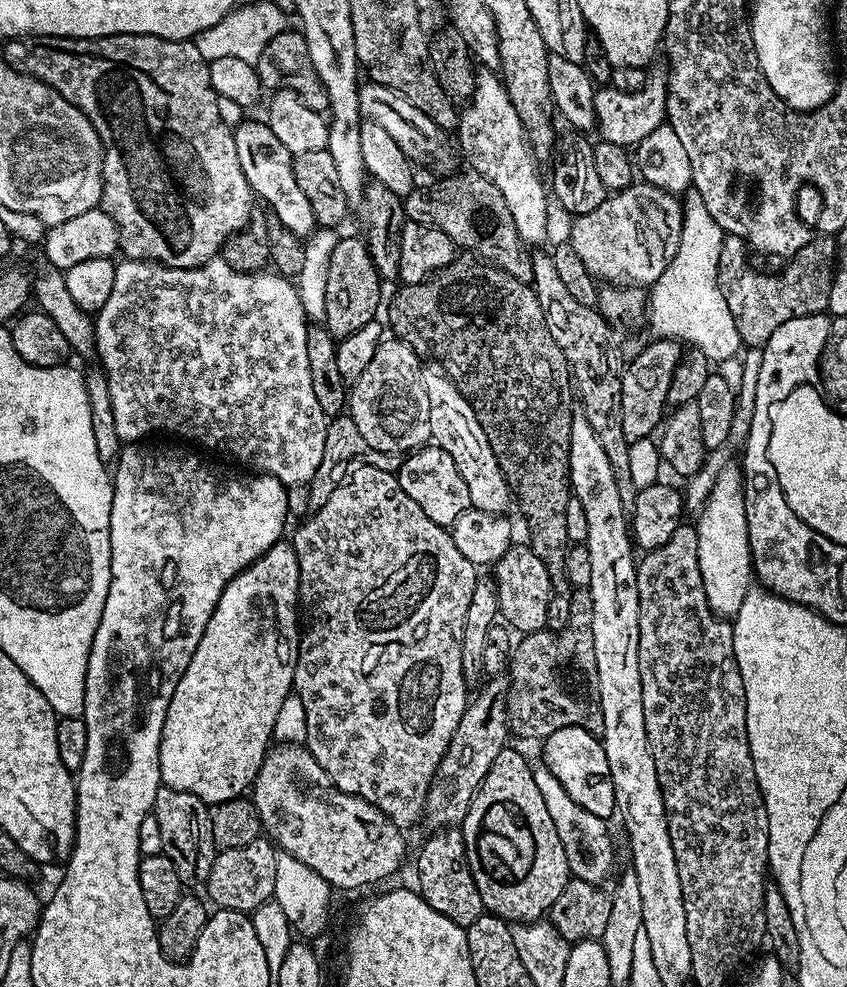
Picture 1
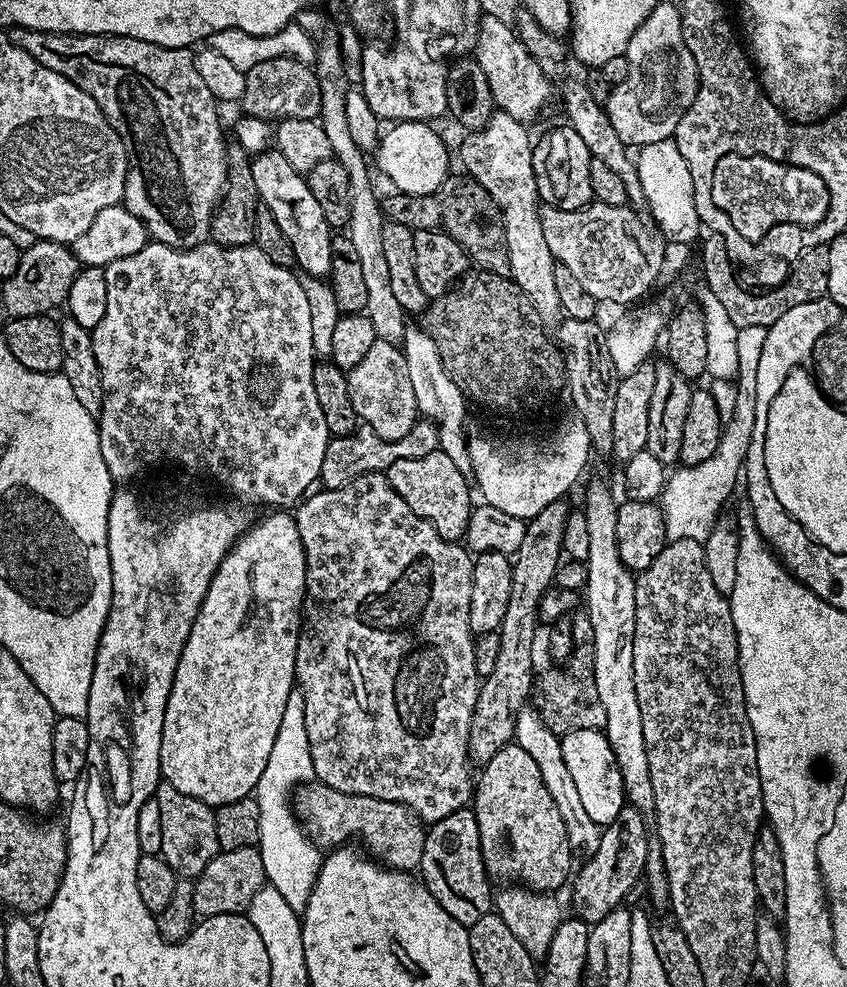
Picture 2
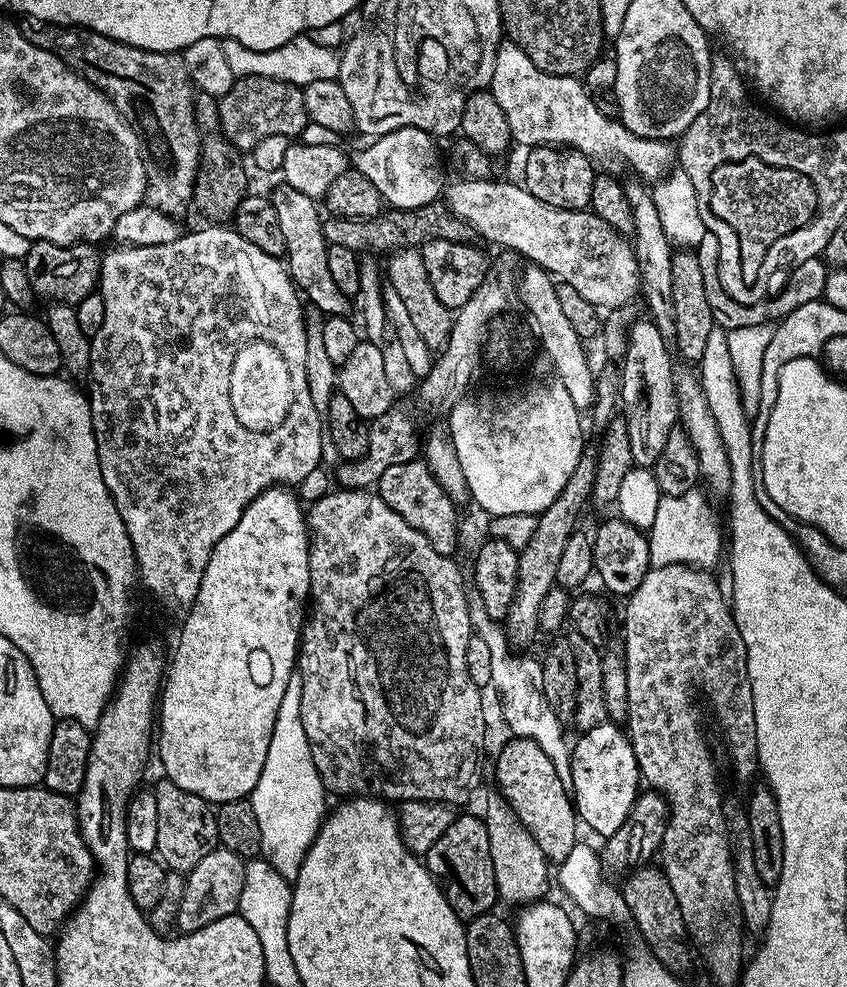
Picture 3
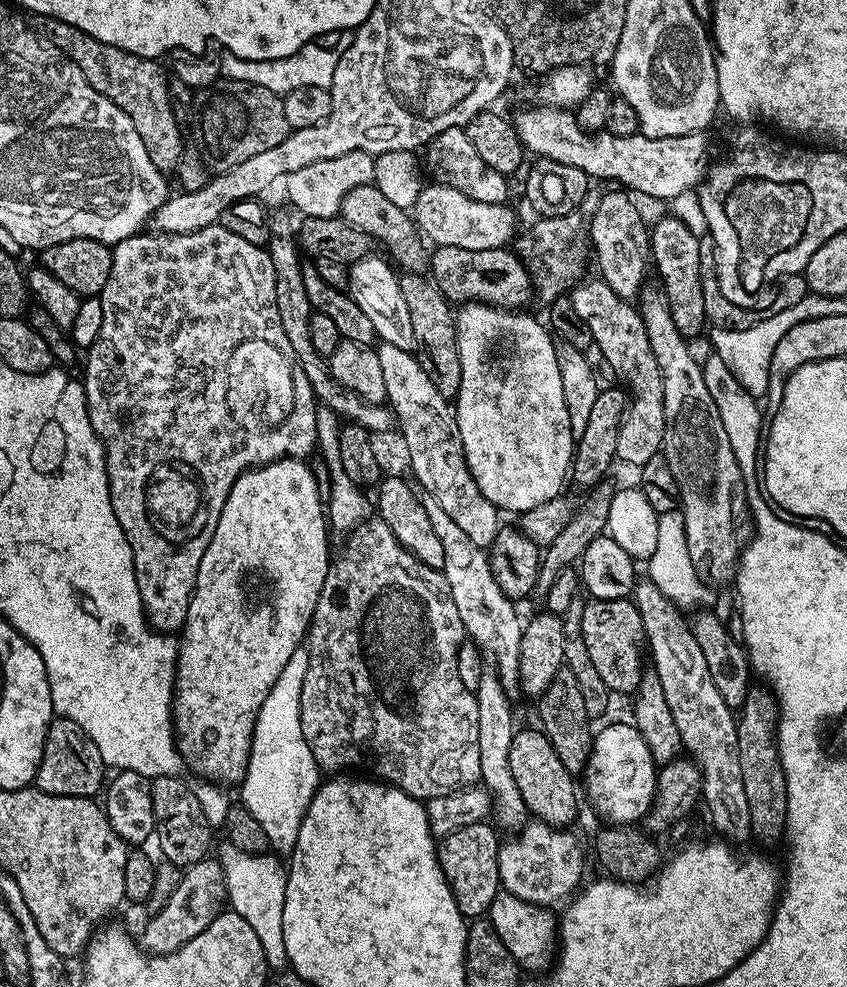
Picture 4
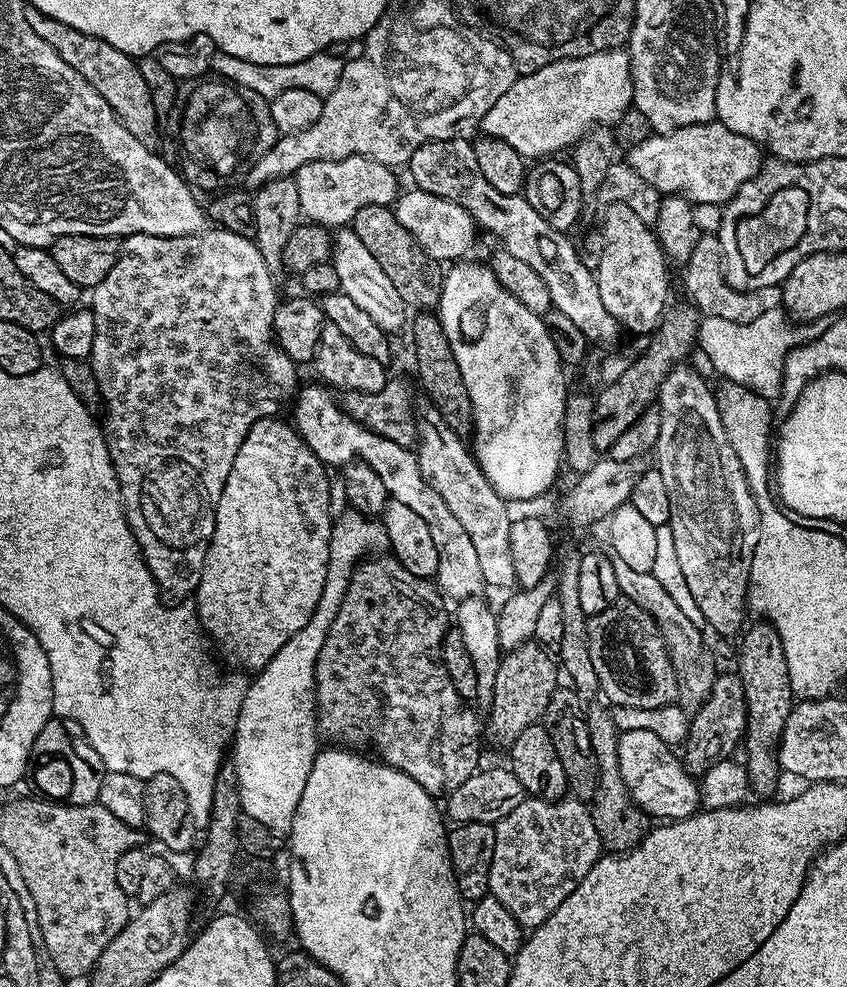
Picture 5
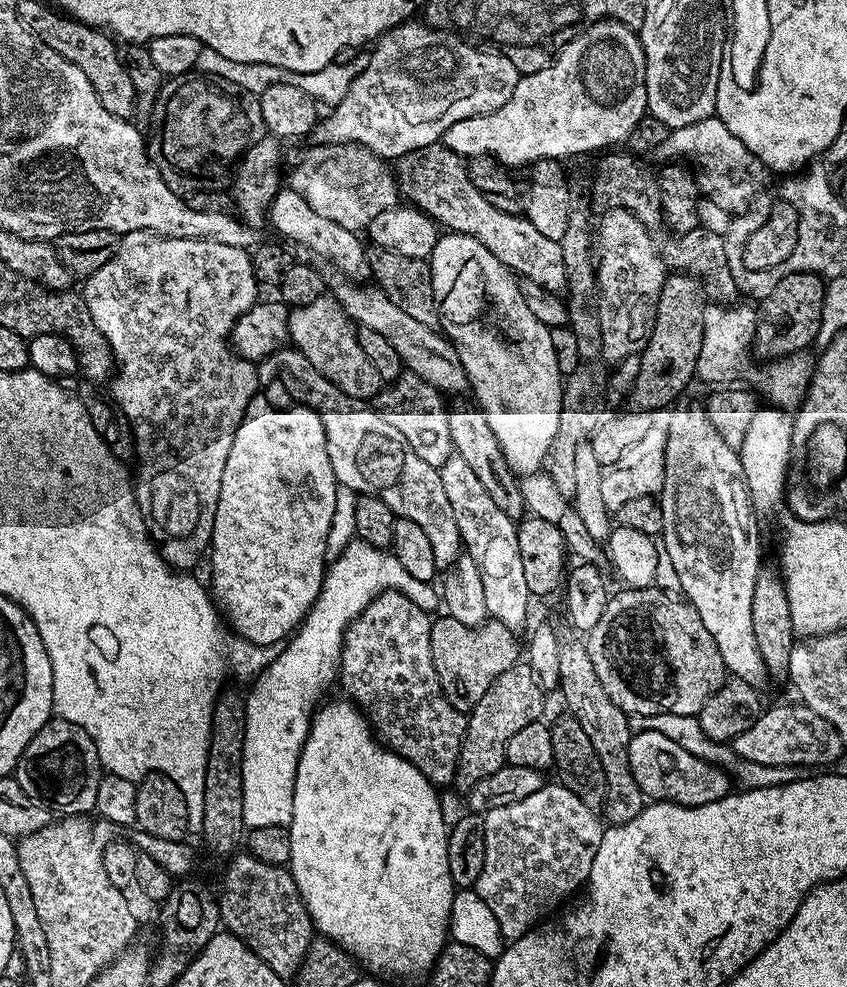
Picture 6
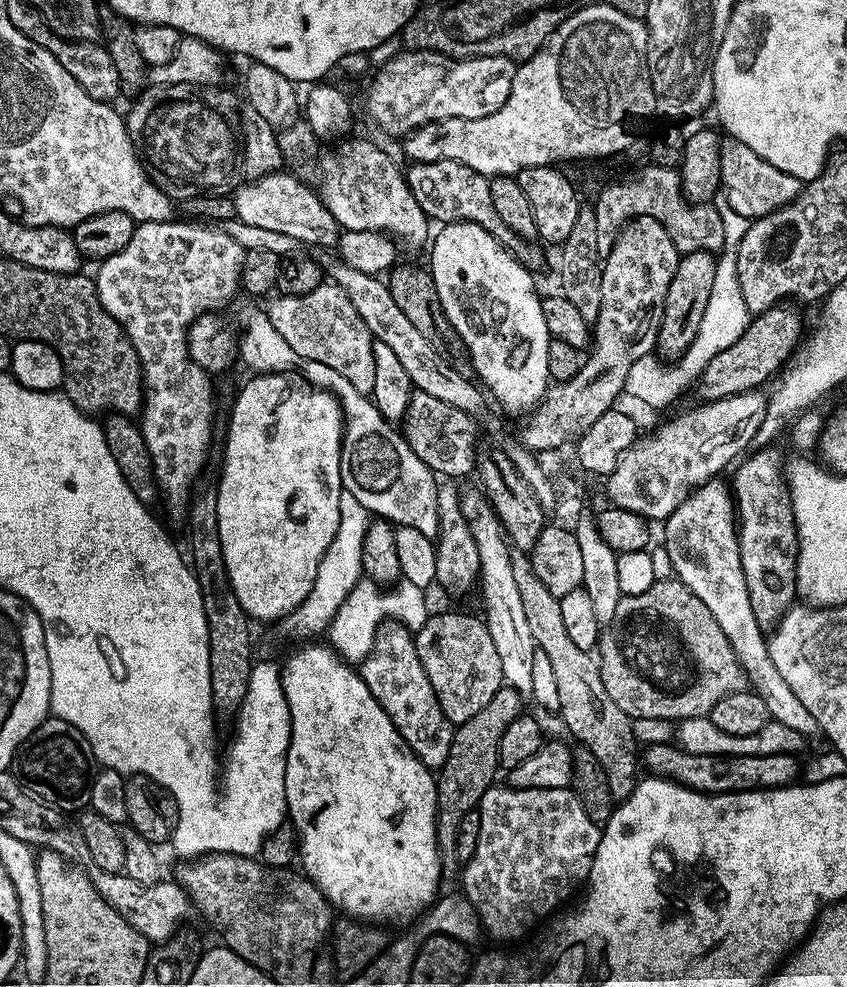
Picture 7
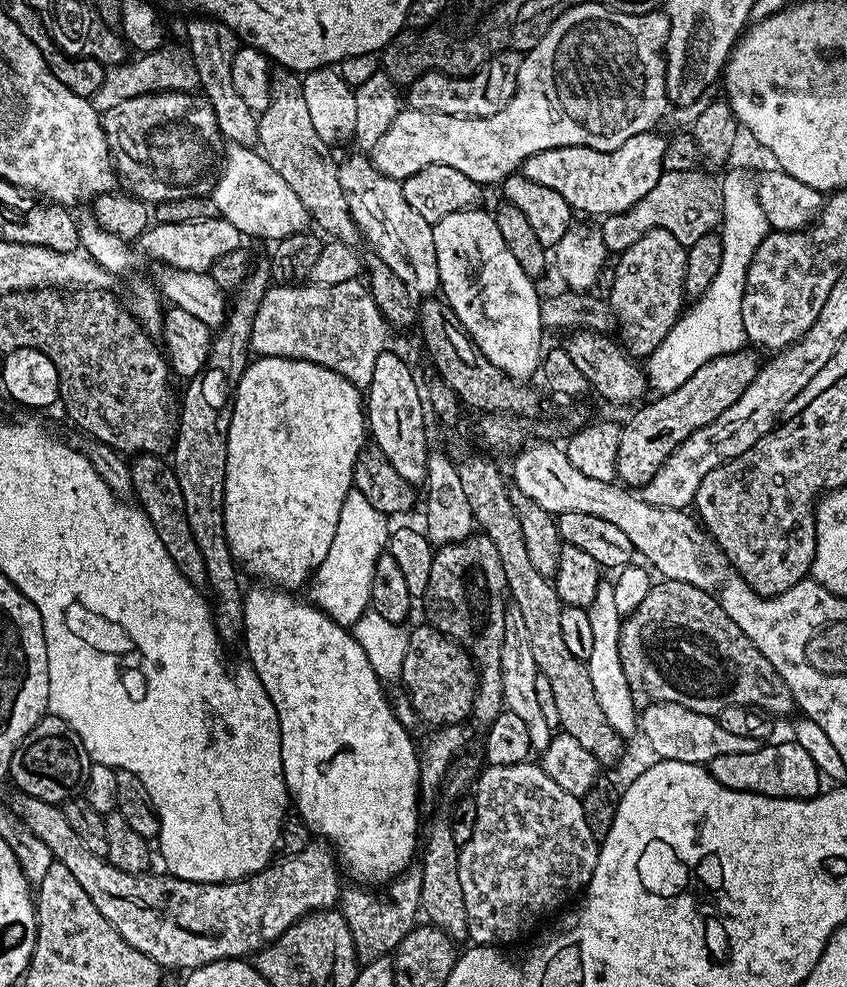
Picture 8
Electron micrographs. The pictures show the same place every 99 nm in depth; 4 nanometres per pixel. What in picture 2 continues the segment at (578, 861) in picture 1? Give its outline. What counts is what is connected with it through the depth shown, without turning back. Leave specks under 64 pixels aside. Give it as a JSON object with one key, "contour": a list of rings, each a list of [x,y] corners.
{"contour":[[[524,706],[516,715],[514,743],[522,746],[522,750],[526,750],[526,754],[530,754],[530,758],[534,758],[535,764],[538,765],[542,782],[546,782],[546,790],[550,790],[550,798],[554,798],[554,806],[558,806],[563,826],[566,827],[567,841],[570,843],[573,857],[578,860],[592,859],[598,852],[602,830],[582,807],[582,797],[578,795],[578,786],[574,786],[574,777],[570,775],[570,770],[566,770],[566,758],[562,758],[560,736],[548,729],[535,707]]]}

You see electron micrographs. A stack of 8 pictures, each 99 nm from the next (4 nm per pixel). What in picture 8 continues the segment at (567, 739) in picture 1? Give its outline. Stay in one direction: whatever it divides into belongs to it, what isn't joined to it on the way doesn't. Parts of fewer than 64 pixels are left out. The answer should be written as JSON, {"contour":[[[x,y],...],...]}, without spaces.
{"contour":[[[794,742],[788,744],[765,743],[749,752],[718,754],[706,765],[712,777],[722,786],[739,792],[753,792],[759,796],[782,798],[783,800],[809,800],[820,795],[822,777],[814,758]]]}

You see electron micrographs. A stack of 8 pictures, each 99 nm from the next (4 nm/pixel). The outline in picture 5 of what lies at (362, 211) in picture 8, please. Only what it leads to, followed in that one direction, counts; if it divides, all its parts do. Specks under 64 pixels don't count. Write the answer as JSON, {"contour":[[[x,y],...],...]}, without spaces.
{"contour":[[[351,156],[341,160],[310,162],[296,171],[294,177],[303,215],[311,223],[322,224],[329,230],[351,225],[362,206],[391,205],[398,195],[396,176],[389,165],[371,160],[369,156]]]}

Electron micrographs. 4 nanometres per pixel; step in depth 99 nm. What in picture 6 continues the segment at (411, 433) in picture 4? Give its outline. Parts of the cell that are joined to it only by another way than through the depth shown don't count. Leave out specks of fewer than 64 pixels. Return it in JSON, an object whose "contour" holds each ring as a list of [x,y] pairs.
{"contour":[[[453,454],[438,471],[442,478],[442,490],[446,490],[446,499],[450,502],[450,510],[454,510],[454,522],[458,522],[463,551],[470,558],[474,558],[474,566],[478,566],[482,574],[482,591],[486,597],[486,610],[489,617],[502,622],[502,626],[520,630],[520,627],[528,620],[530,593],[526,586],[526,578],[522,575],[522,557],[516,537],[517,521],[513,517],[502,514],[502,510],[498,510],[494,498],[486,494],[486,489],[483,488],[480,479],[470,471],[470,466],[460,456]]]}

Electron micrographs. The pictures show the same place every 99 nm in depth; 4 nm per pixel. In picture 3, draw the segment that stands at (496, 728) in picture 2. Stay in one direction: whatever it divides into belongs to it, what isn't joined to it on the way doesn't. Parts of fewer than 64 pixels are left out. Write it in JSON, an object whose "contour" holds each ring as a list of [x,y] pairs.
{"contour":[[[586,450],[578,458],[578,466],[574,466],[574,474],[562,486],[562,494],[550,502],[550,506],[544,512],[539,513],[534,538],[526,542],[526,546],[519,549],[520,562],[518,564],[518,586],[516,597],[510,606],[506,617],[506,631],[509,641],[513,645],[528,644],[535,638],[536,632],[541,631],[540,611],[542,610],[542,598],[550,594],[552,588],[557,587],[556,575],[558,574],[558,561],[562,558],[566,542],[577,531],[580,520],[580,511],[592,499],[594,490],[597,453]]]}

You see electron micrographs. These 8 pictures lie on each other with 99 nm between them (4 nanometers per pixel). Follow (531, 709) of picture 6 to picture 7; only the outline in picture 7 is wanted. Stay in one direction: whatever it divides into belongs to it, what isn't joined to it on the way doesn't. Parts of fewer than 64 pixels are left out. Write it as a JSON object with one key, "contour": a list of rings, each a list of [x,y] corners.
{"contour":[[[502,687],[494,698],[474,718],[459,725],[453,731],[450,742],[450,754],[438,770],[436,776],[436,841],[440,858],[445,869],[457,867],[456,839],[458,830],[466,814],[477,811],[480,800],[486,790],[494,784],[496,772],[500,768],[500,743],[506,726],[522,714],[521,697],[510,687]]]}

